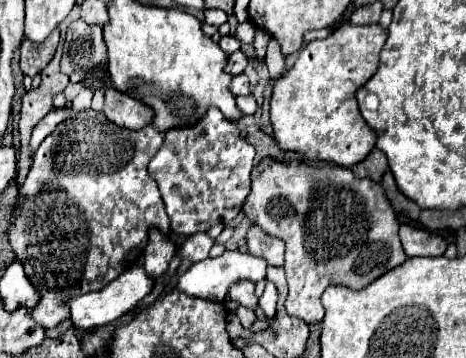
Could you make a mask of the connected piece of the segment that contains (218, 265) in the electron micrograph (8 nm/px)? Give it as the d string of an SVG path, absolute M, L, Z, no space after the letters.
M224 251L218 259L204 259L196 265L192 265L188 271L184 271L176 283L176 289L192 295L192 297L200 297L200 299L212 299L212 301L224 301L230 287L238 281L260 281L266 277L266 263L260 257L248 255L248 253L240 253L240 251Z

